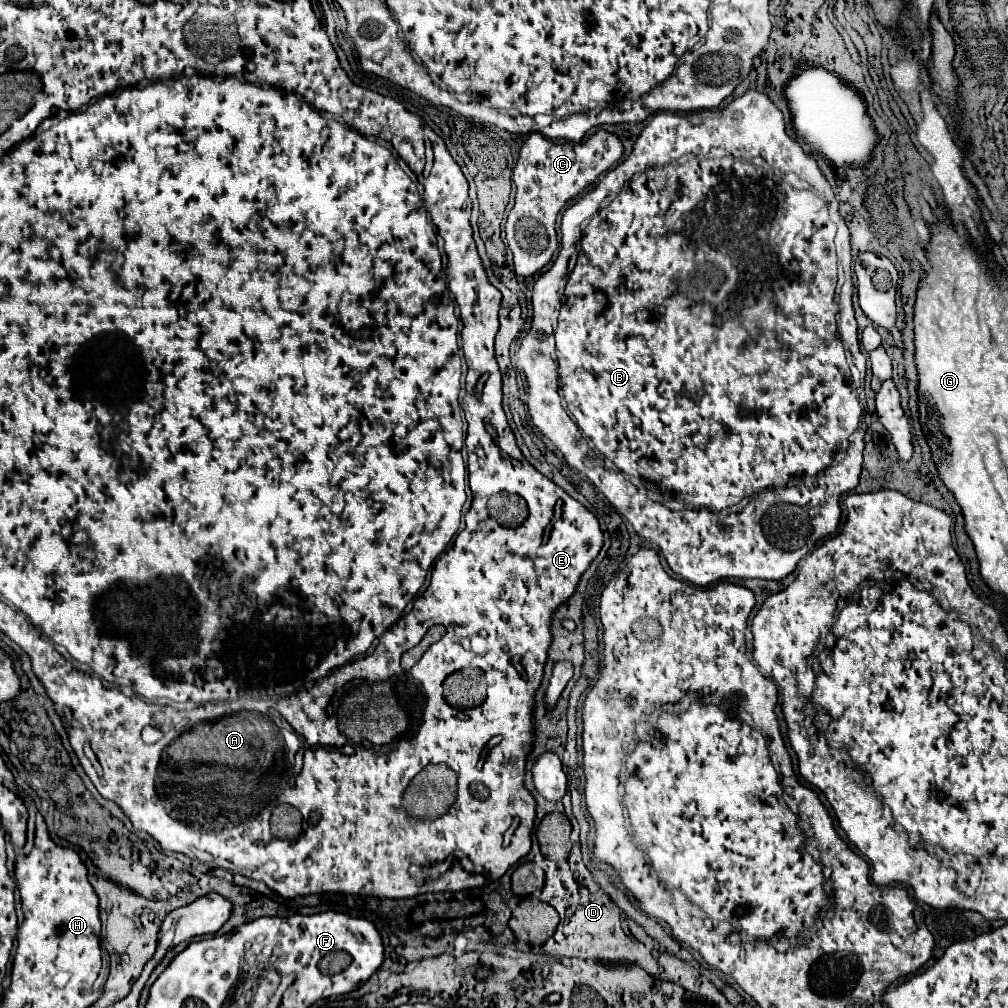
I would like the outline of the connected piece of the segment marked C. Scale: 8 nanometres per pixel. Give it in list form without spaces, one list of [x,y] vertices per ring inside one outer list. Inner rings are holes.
[[[597,130],[589,140],[579,144],[555,142],[539,132],[525,138],[513,170],[515,204],[509,210],[505,224],[505,238],[513,252],[517,276],[533,276],[551,262],[557,250],[557,214],[569,200],[585,192],[587,186],[591,186],[603,172],[613,168],[623,156],[623,150],[621,140],[607,130]]]

